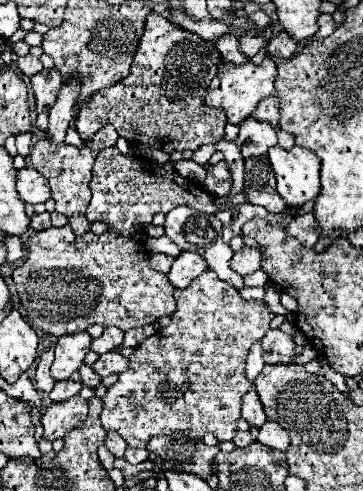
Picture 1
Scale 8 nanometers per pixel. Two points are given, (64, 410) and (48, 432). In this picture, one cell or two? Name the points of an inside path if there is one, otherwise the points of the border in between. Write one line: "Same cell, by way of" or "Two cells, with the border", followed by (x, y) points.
Same cell, by way of (57, 421)

